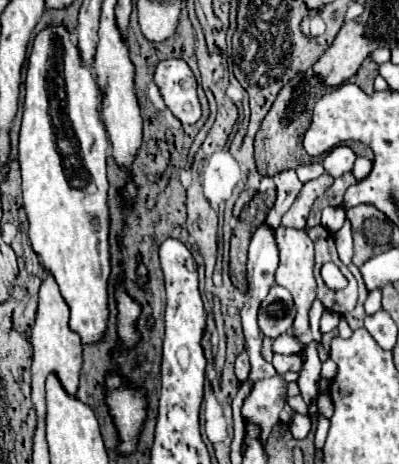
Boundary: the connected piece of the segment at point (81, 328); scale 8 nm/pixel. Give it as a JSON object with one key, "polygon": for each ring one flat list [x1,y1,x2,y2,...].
{"polygon":[[64,24,46,26,36,34,28,56,26,98,20,128,18,160,22,170,24,210,30,220,30,242,42,264,54,274,62,298,70,306,70,328,80,334,82,342,98,342,108,320,108,276,110,276,110,246,108,246,108,136,100,120,100,92,94,82,92,66,82,64,78,44]]}

